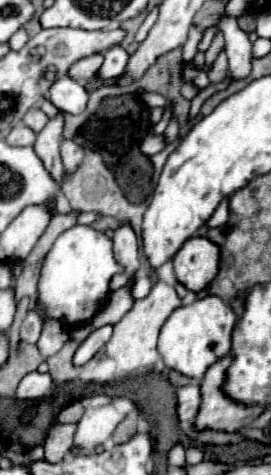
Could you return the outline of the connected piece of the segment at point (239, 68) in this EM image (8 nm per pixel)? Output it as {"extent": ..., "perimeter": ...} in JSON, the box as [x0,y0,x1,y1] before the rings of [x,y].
{"extent":[217,19,251,81],"perimeter":[[[221,19],[217,29],[225,35],[225,53],[229,57],[229,77],[233,81],[247,79],[251,73],[251,41],[245,31],[239,29],[237,19]]]}

